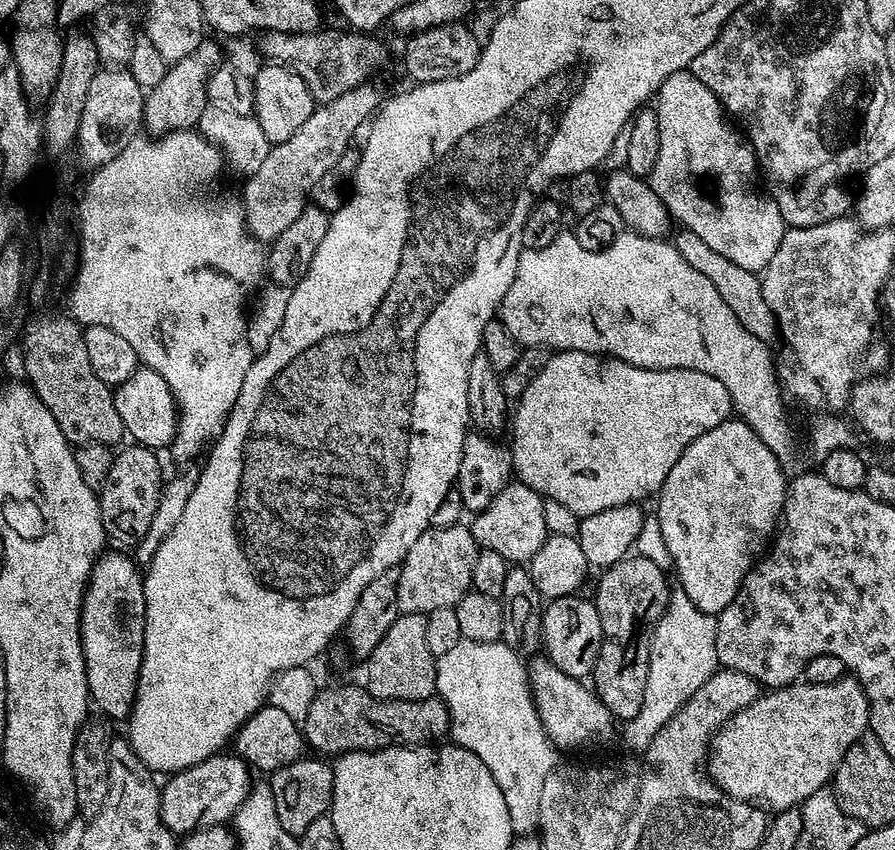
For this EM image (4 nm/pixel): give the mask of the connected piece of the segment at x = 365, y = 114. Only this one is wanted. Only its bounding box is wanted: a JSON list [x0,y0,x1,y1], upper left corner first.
[242,82,384,244]

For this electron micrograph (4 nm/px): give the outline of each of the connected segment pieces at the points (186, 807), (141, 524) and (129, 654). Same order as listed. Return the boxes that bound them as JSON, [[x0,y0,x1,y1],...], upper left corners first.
[[160,754,254,834],[98,446,160,542],[80,552,144,721]]

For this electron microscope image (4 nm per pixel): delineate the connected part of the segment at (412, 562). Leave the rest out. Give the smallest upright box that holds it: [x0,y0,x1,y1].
[396,524,478,614]

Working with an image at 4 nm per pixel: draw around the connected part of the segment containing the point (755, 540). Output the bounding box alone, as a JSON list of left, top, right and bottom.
[658,418,786,614]

